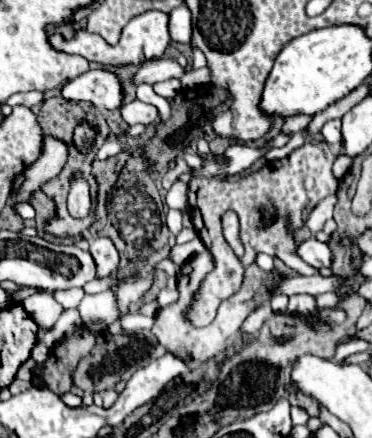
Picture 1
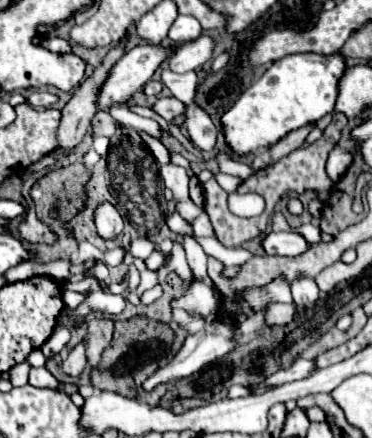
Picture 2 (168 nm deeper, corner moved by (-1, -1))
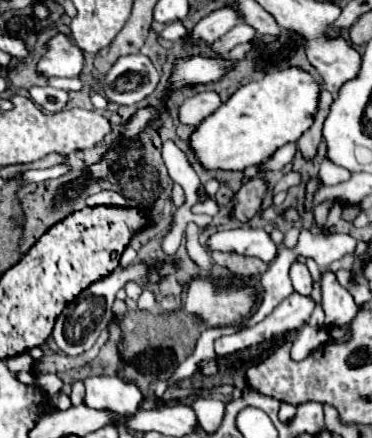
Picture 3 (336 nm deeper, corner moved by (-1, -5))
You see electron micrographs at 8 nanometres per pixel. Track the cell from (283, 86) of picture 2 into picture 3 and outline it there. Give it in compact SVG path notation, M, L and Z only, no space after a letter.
M300 67L266 73L262 79L240 87L226 103L206 117L192 133L190 145L196 149L198 161L206 169L242 171L250 165L258 165L280 147L298 141L300 135L310 129L318 111L320 91L322 85L318 79Z

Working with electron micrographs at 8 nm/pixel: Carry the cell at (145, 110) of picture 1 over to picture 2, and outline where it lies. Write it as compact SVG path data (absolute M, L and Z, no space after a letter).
M162 97L162 99L158 99L158 101L154 103L152 109L154 109L160 117L164 117L166 121L172 121L172 119L184 115L186 105L184 105L180 99L176 99L176 97Z

